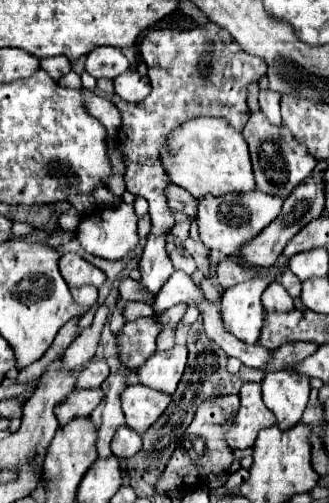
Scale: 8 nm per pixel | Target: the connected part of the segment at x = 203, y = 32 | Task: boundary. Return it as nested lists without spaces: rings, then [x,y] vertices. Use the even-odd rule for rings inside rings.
[[[203,23],[191,31],[155,31],[149,29],[143,33],[139,43],[141,57],[149,69],[147,77],[151,81],[151,93],[141,103],[127,103],[119,96],[112,101],[123,115],[123,125],[119,139],[123,143],[125,155],[125,183],[127,191],[141,195],[149,201],[151,215],[151,235],[145,245],[145,251],[139,261],[141,279],[139,283],[153,297],[161,291],[163,283],[171,277],[173,265],[165,251],[165,235],[173,227],[175,219],[165,205],[163,189],[169,183],[169,177],[159,161],[159,149],[165,143],[165,137],[175,125],[199,115],[213,115],[225,119],[233,129],[241,131],[247,123],[251,111],[247,107],[247,89],[251,83],[261,81],[267,73],[267,65],[261,57],[245,53],[237,41],[233,41],[227,29],[221,29],[217,23]],[[197,67],[211,67],[209,73],[201,73]]]

